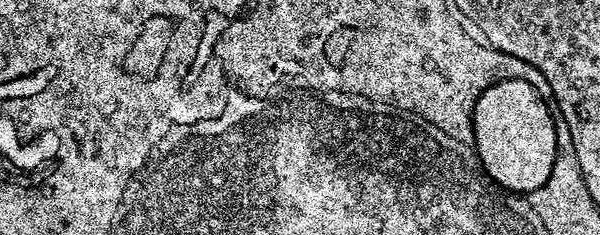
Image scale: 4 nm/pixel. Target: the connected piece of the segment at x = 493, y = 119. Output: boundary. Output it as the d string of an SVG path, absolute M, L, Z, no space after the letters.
M523 73L523 77L499 77L499 81L491 81L483 93L475 93L475 105L471 105L471 153L475 153L475 161L479 161L483 181L491 181L499 193L519 197L519 201L523 201L523 197L531 201L535 193L547 193L551 181L559 177L563 157L579 157L574 132L565 119L563 106L553 87L547 81L531 81L527 73Z

